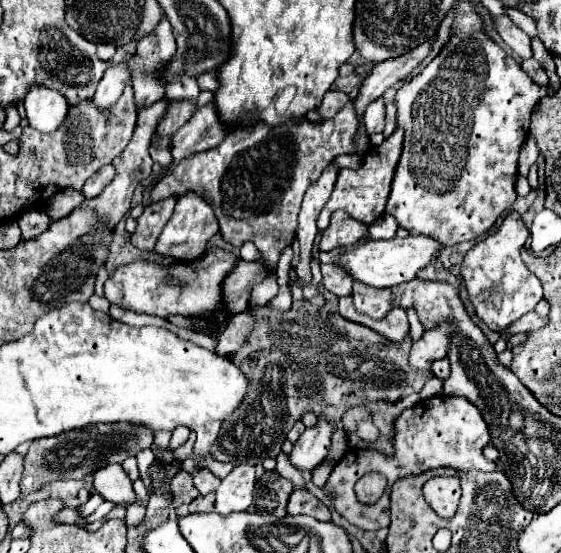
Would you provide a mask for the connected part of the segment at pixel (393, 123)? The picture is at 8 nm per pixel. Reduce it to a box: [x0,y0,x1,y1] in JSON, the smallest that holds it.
[383,103,397,137]

